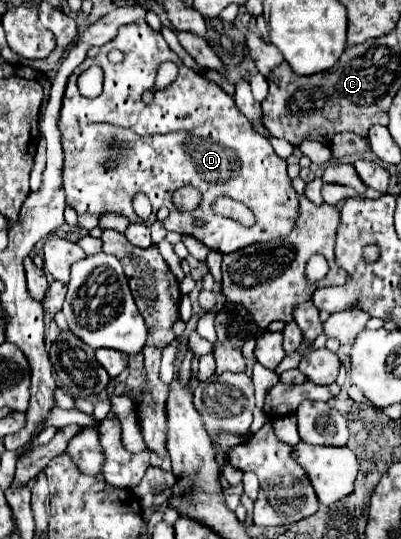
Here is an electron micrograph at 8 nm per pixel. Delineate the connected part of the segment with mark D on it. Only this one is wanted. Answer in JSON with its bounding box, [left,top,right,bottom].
[60,20,300,252]

